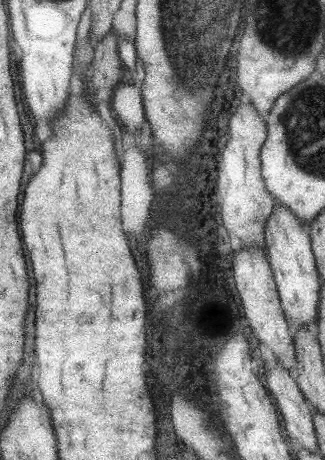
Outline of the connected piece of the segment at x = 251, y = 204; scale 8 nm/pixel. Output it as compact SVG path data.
M250 101L246 106L240 105L230 118L230 138L222 153L218 178L218 199L220 201L222 223L227 231L240 239L241 245L254 247L266 253L264 227L271 217L275 200L266 189L261 169L261 149L268 135L264 117L256 111Z

